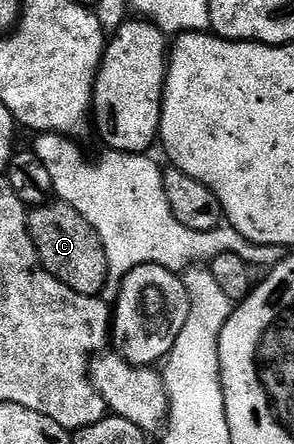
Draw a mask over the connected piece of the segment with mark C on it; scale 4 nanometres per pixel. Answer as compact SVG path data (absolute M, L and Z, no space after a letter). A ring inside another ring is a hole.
M52 201L33 208L28 215L28 230L34 239L40 263L50 273L55 273L66 287L87 297L103 294L108 284L108 260L102 247L102 239L74 207L61 201Z

